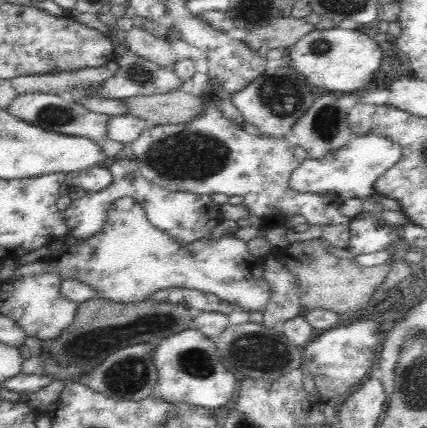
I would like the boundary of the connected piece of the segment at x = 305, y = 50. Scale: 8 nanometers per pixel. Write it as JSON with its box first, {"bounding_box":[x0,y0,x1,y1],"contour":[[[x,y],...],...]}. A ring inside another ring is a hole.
{"bounding_box":[289,27,382,94],"contour":[[[338,27],[312,30],[289,48],[290,68],[296,68],[304,80],[308,80],[308,84],[340,94],[350,94],[366,86],[382,62],[378,44],[366,34],[360,34],[360,30],[342,30]]]}

